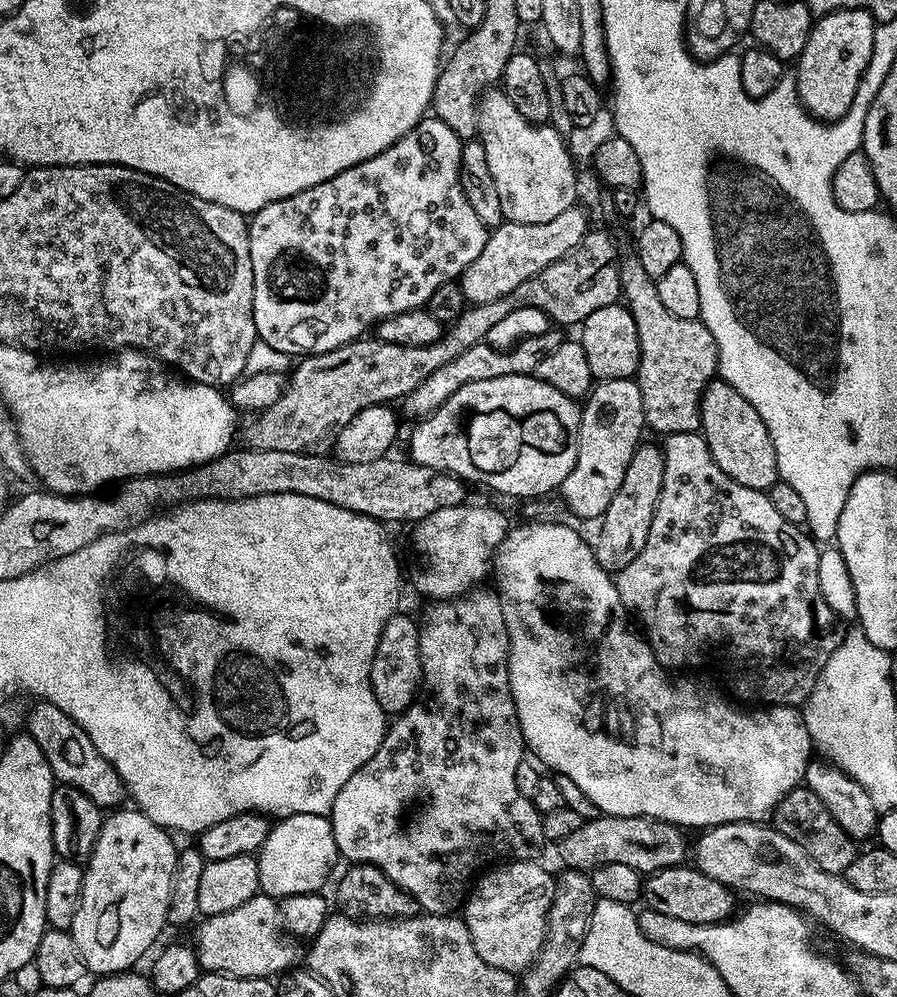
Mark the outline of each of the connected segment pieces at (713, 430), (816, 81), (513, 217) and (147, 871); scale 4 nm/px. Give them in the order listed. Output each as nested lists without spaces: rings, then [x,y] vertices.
[[[713,378],[704,388],[700,399],[700,432],[714,462],[730,474],[734,482],[763,492],[780,479],[774,442],[770,430],[766,430],[762,414],[758,414],[758,410],[754,410],[754,406],[750,406],[750,402],[746,402],[746,398],[725,380]]]
[[[839,8],[813,23],[810,38],[806,38],[806,46],[794,64],[796,94],[811,116],[831,122],[850,110],[862,74],[874,54],[876,26],[877,21],[864,8]]]
[[[492,86],[481,95],[480,102],[476,106],[476,136],[481,146],[486,150],[486,162],[490,166],[490,178],[494,178],[494,190],[498,190],[498,202],[502,202],[502,214],[505,221],[514,224],[541,224],[542,222],[550,222],[554,218],[558,218],[558,214],[562,214],[562,210],[573,207],[577,203],[576,200],[576,168],[572,165],[572,156],[568,153],[568,148],[564,145],[565,137],[557,132],[551,124],[531,124],[526,118],[522,118],[522,114],[518,114],[518,109],[514,107],[514,102],[510,102],[510,98],[506,98],[506,94],[499,87]]]
[[[132,806],[104,816],[94,850],[86,861],[82,898],[70,929],[74,946],[78,946],[78,954],[89,973],[129,971],[166,928],[178,851],[178,844],[168,836],[169,829],[160,828]]]

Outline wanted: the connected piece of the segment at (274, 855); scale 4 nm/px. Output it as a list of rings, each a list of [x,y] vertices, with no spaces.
[[[294,814],[281,817],[269,829],[266,842],[260,847],[256,857],[260,892],[263,895],[279,900],[282,897],[288,897],[290,894],[320,892],[328,880],[334,862],[339,861],[340,858],[337,843],[334,842],[331,819],[314,814]]]

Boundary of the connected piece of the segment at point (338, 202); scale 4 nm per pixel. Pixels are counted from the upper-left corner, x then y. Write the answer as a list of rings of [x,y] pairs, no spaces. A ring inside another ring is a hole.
[[[435,118],[419,120],[415,126],[404,132],[386,150],[374,154],[374,158],[366,158],[366,162],[358,162],[358,166],[350,166],[350,170],[342,170],[342,174],[334,174],[326,182],[318,182],[318,186],[310,186],[290,198],[282,198],[273,204],[267,204],[251,217],[248,225],[248,241],[250,242],[250,266],[254,270],[254,326],[256,335],[262,343],[282,351],[291,358],[317,356],[323,352],[334,350],[338,346],[348,344],[351,340],[361,339],[364,332],[376,325],[379,320],[390,318],[394,314],[402,314],[406,310],[414,310],[427,305],[430,294],[438,290],[438,286],[451,284],[482,254],[482,246],[486,246],[490,229],[486,227],[470,202],[466,202],[466,194],[460,185],[460,146],[461,141],[446,122]]]

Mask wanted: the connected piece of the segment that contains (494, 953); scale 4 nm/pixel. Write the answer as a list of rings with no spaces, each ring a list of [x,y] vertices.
[[[513,860],[485,871],[467,893],[466,903],[462,908],[462,919],[470,930],[474,950],[478,950],[478,954],[482,954],[482,958],[490,962],[490,966],[498,966],[513,974],[523,973],[533,964],[544,944],[544,932],[548,928],[548,911],[555,889],[553,873],[548,873],[536,860]]]

